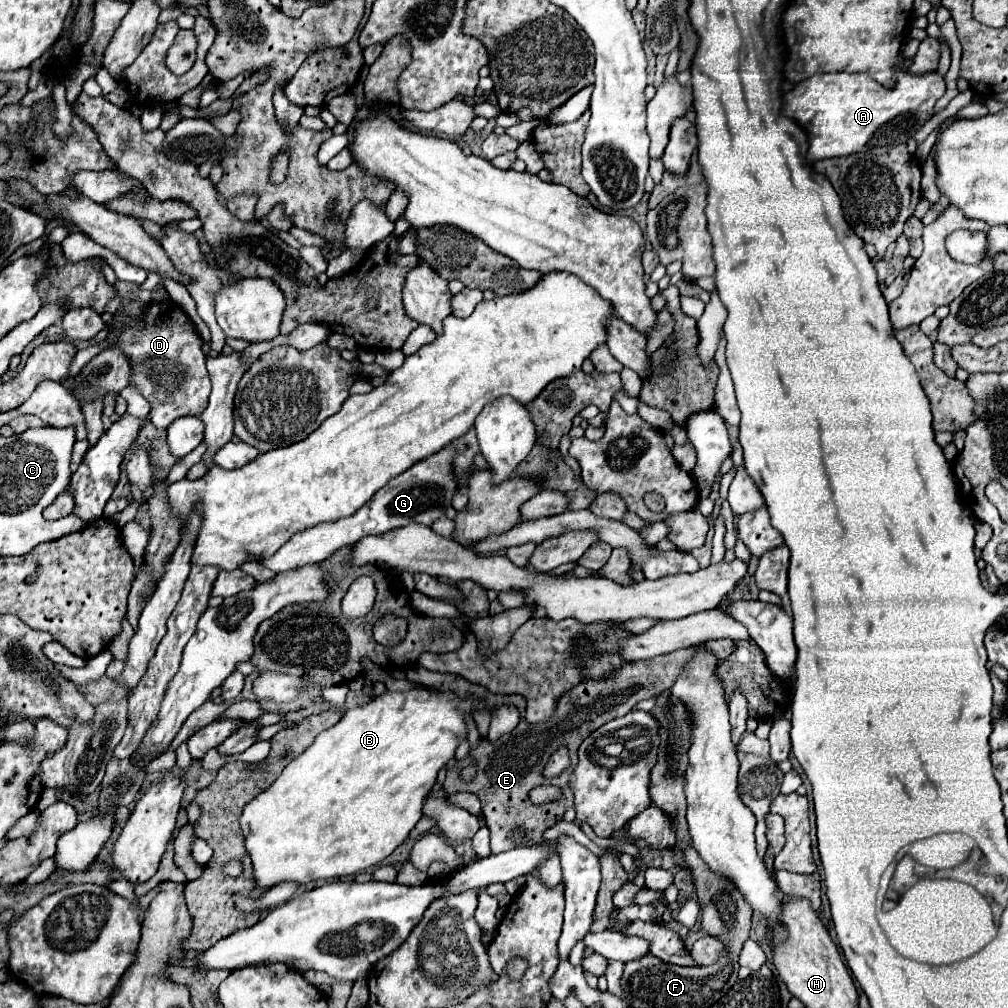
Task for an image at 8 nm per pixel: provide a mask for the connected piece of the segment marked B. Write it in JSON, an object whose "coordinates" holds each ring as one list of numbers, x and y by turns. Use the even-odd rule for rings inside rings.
{"coordinates":[[425,686,405,692,385,690,371,702,347,710,333,728,321,732,265,792,245,806,241,830,253,860,255,882,271,888,281,882,307,884,311,880,341,878,363,872,387,858,407,840,423,816,423,804,437,782,439,770,455,758,457,746,467,738,465,716,483,710,487,710,487,702,475,694,461,698,451,690]]}

